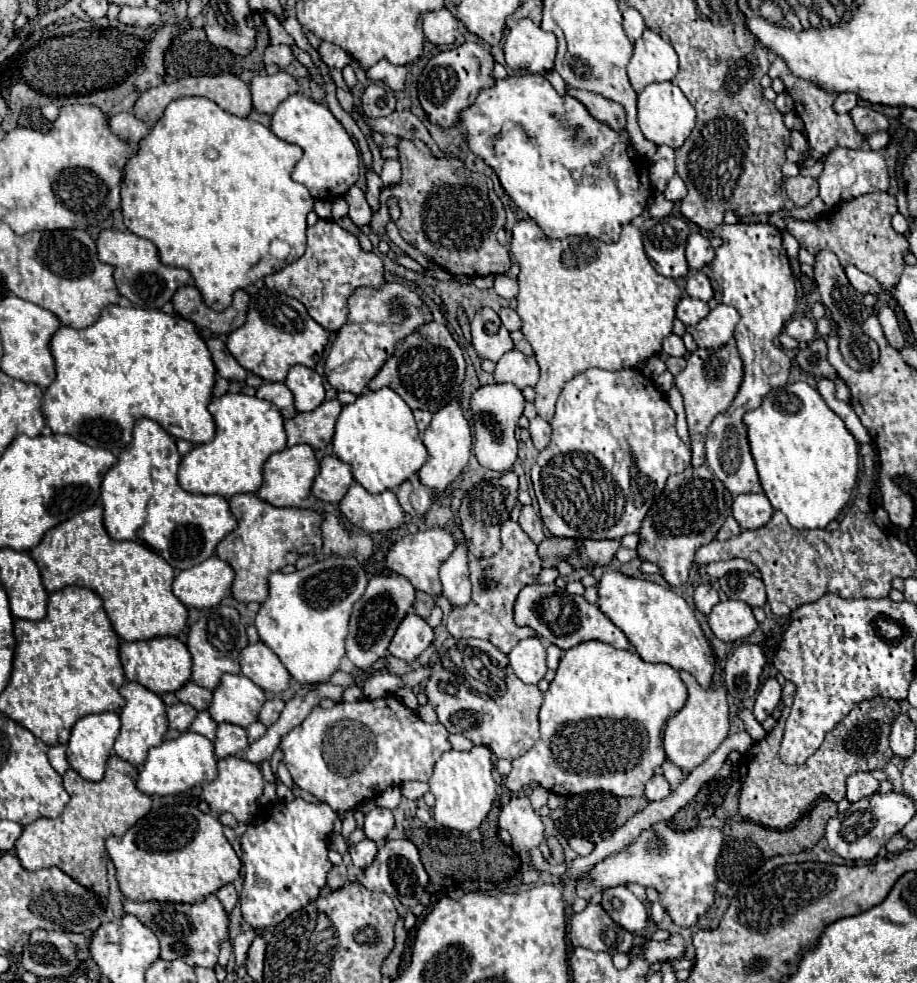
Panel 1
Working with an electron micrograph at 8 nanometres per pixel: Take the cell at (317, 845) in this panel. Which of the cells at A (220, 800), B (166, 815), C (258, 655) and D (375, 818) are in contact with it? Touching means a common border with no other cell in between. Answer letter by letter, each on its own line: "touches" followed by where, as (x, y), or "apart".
A: touches (249, 823)
B: touches (241, 861)
C: apart
D: apart

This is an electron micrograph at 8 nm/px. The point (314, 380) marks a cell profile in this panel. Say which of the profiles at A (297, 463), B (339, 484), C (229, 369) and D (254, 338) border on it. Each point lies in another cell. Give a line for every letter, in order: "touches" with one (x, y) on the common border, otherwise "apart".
A: apart
B: apart
C: apart
D: touches (295, 365)

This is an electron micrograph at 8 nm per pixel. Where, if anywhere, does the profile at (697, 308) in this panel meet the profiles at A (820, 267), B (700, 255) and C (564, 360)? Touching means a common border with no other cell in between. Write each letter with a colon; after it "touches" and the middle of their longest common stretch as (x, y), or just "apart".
A: apart
B: apart
C: touches (676, 306)

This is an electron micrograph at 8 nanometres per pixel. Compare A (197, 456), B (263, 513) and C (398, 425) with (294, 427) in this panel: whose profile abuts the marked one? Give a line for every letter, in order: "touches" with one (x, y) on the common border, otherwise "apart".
A: touches (284, 432)
B: apart
C: touches (335, 423)

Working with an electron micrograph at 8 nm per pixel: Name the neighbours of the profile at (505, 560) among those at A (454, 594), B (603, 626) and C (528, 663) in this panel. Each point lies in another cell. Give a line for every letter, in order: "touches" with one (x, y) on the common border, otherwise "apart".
A: touches (471, 586)
B: touches (514, 612)
C: touches (522, 639)

